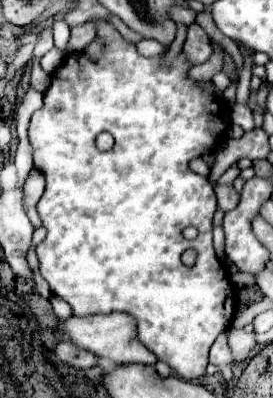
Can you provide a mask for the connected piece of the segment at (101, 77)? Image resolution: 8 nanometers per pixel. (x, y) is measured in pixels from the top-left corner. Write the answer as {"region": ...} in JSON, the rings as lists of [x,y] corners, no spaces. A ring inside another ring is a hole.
{"region":[[[90,19],[90,21],[96,25],[96,33],[98,33],[98,41],[102,43],[102,51],[98,53],[98,57],[94,57],[90,53],[72,53],[66,57],[66,61],[52,73],[50,83],[44,91],[44,107],[32,115],[30,127],[28,127],[34,167],[46,177],[46,189],[44,189],[42,199],[38,201],[38,213],[40,213],[42,225],[48,229],[46,239],[40,245],[36,245],[36,255],[40,261],[40,275],[48,281],[52,293],[62,297],[72,307],[72,313],[76,317],[86,317],[86,315],[96,315],[96,313],[112,313],[112,311],[132,313],[138,321],[140,341],[144,341],[144,345],[148,349],[152,349],[152,353],[156,353],[156,357],[160,361],[168,363],[182,379],[190,379],[190,381],[200,379],[206,373],[208,351],[210,351],[212,343],[230,325],[230,319],[234,317],[236,291],[230,285],[230,279],[228,279],[228,273],[226,273],[222,261],[216,257],[216,253],[212,249],[212,217],[218,209],[214,187],[210,185],[210,181],[206,177],[200,177],[198,173],[190,171],[190,161],[196,155],[212,153],[216,149],[216,145],[222,141],[221,139],[225,138],[227,129],[230,127],[230,107],[222,97],[214,97],[214,95],[206,93],[194,79],[188,77],[188,71],[192,65],[188,63],[188,59],[182,51],[176,55],[174,61],[164,65],[164,57],[168,53],[168,47],[164,49],[164,53],[160,53],[156,57],[142,57],[136,49],[136,43],[126,41],[116,31],[116,27],[112,27],[112,23],[108,23],[104,19]],[[102,131],[112,133],[116,139],[114,147],[104,153],[98,151],[94,145],[96,135]],[[188,225],[194,225],[198,229],[198,237],[194,241],[188,241],[182,235],[182,231]],[[186,249],[196,251],[196,263],[192,267],[186,267],[180,261],[180,257]]]}

